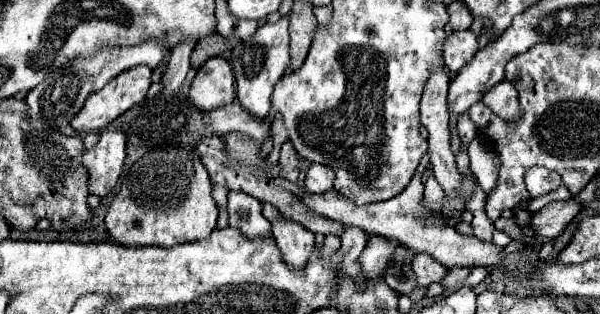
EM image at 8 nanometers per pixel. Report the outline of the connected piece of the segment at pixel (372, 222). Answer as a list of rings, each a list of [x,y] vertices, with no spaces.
[[[415,175],[411,179],[411,185],[399,197],[393,197],[391,201],[379,201],[375,205],[365,205],[365,207],[355,207],[355,203],[347,201],[345,197],[339,197],[335,193],[335,189],[331,189],[329,193],[323,193],[323,197],[311,197],[303,189],[301,197],[303,197],[303,205],[307,209],[311,209],[313,213],[319,213],[323,217],[335,219],[345,225],[361,227],[369,235],[383,235],[387,239],[395,239],[395,241],[411,247],[417,253],[431,255],[435,261],[439,261],[449,271],[455,267],[497,267],[497,265],[503,265],[507,259],[507,253],[503,251],[503,247],[495,245],[493,241],[487,243],[487,241],[477,239],[475,235],[461,235],[455,231],[455,227],[443,229],[441,225],[423,225],[423,221],[415,221],[413,211],[417,209],[419,201],[423,199],[423,183],[421,183],[419,175]]]

